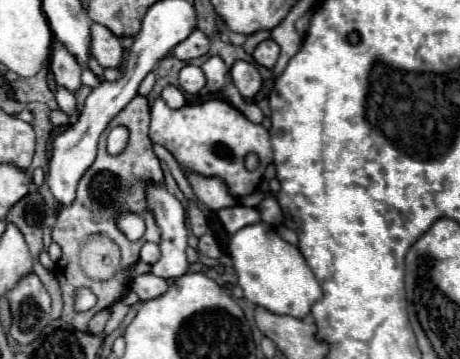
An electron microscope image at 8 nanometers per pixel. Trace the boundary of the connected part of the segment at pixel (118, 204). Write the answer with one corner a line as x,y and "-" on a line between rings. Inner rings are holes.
134,96
130,100
130,104
108,124
108,128
102,132
100,136
100,144
98,144
98,156
96,156
96,162
84,172
84,176
80,178
80,184
78,184
78,194
76,194
76,200
70,204
70,206
64,206
60,210
60,216
52,228
52,240
62,248
62,256
60,260
56,262
56,268
54,268
54,274
62,286
62,298
64,298
64,312
62,312
62,320
72,324
74,328
82,330
82,332
88,332
88,320
104,310
106,306
110,306
112,302
120,300
126,290
130,288
130,280
124,276
122,270
118,270
110,280
90,280
84,276
84,270
80,268
78,264
78,248
84,246
86,238
90,234
106,234
108,238
112,238
120,250
122,250
122,260
120,260
120,266
126,268
130,264
136,264
138,262
138,254
140,254
140,248
144,242
152,240
152,242
160,242
160,230
156,226
156,220
152,216
152,212
148,210
146,206
146,178
148,176
148,170
144,168
154,168
158,166
156,162
156,154
152,152
152,140
148,136
148,124
150,124
150,106
148,106
148,100
144,96
-
118,124
124,124
128,130
130,130
130,142
126,146
126,150
118,156
110,156
106,152
106,136
108,132
112,130
112,126
118,126
-
122,212
134,212
134,214
140,214
146,222
146,232
140,240
132,242
128,240
120,228
116,226
116,218
122,214
-
78,288
88,288
94,292
94,296
98,298
96,306
88,312
76,312
74,310
74,296
76,296
76,290

